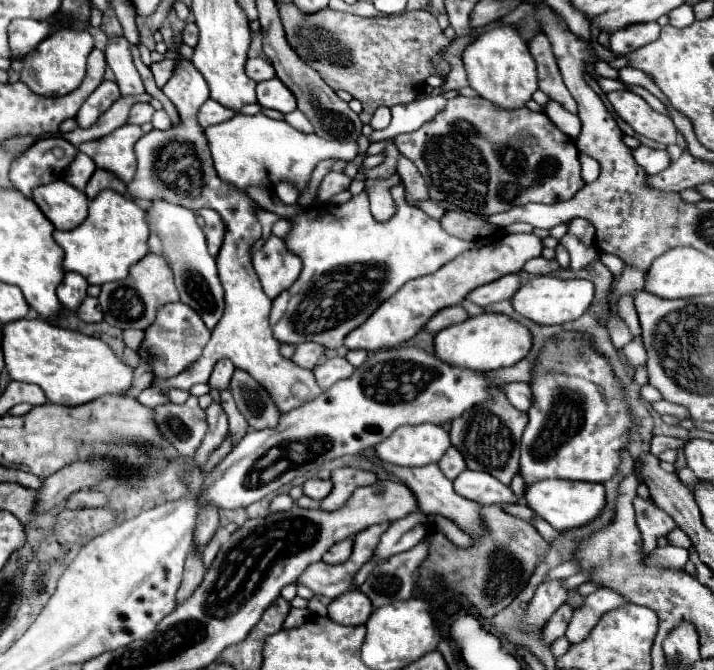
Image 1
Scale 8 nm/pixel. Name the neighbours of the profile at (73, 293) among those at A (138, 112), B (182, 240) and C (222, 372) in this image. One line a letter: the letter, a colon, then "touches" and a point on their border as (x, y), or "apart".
A: apart
B: apart
C: apart

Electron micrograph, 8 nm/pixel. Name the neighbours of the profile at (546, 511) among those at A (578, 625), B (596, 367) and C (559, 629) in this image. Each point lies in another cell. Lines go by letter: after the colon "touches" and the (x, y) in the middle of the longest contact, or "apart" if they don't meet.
A: apart
B: touches (564, 479)
C: apart

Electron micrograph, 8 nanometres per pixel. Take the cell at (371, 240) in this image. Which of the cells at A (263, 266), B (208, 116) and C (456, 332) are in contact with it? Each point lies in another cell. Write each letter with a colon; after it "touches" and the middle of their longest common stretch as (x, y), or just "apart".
A: touches (300, 270)
B: apart
C: apart

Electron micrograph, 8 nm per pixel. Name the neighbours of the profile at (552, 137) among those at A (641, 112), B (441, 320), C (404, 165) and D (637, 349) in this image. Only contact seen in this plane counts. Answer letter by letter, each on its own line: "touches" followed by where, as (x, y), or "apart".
A: apart
B: apart
C: touches (418, 173)
D: apart

